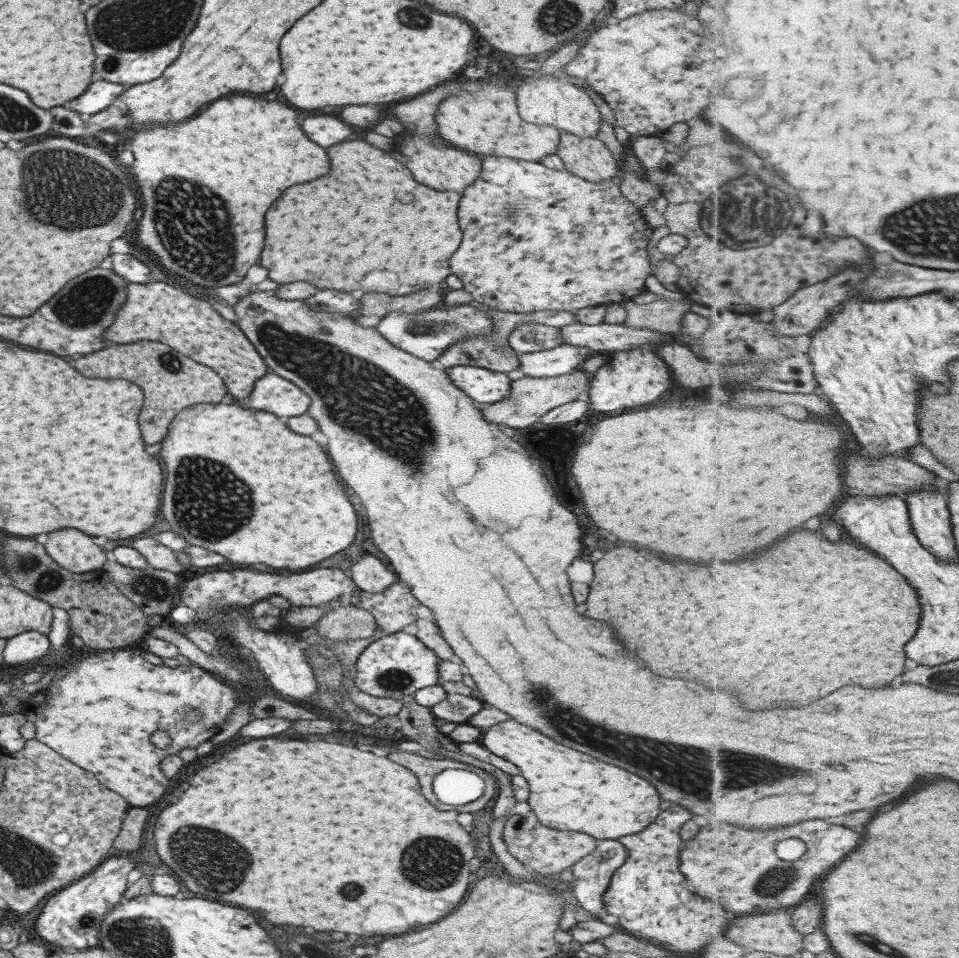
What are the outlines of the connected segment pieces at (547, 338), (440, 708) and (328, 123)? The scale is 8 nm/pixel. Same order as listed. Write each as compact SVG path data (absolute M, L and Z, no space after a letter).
M524 322L517 325L508 335L508 347L517 356L521 353L549 350L561 344L562 340L560 340L557 328L537 324L536 322Z
M447 693L443 701L431 707L430 712L435 719L441 718L446 722L460 724L479 712L483 706L483 703L475 698Z
M311 116L301 122L303 134L321 148L341 142L351 134L351 128L333 116Z

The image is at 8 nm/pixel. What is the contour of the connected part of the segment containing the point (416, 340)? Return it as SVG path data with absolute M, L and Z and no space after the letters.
M467 304L436 306L431 309L413 312L391 312L381 317L374 327L387 342L424 360L435 360L450 344L465 337L486 337L493 330L493 323L483 311Z

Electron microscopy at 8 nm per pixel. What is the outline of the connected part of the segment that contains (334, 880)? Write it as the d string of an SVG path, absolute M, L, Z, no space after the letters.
M263 738L237 746L231 752L225 752L215 764L209 764L203 770L195 772L193 784L181 794L181 798L163 808L155 818L153 840L161 862L173 870L173 874L183 882L185 889L201 896L209 896L207 900L233 900L233 904L237 906L257 910L263 918L267 918L273 924L295 924L309 926L319 932L333 930L357 936L399 935L399 932L404 933L413 926L431 924L447 916L467 892L467 862L475 856L475 846L471 842L471 836L455 822L455 816L457 812L439 812L427 800L423 800L415 776L407 768L387 758L379 758L371 752L361 752L357 748L341 744L329 744L323 740L279 742L277 738Z

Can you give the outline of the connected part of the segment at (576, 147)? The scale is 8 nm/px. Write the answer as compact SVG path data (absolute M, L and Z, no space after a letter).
M563 130L559 131L556 155L562 160L564 170L586 180L601 182L617 178L619 167L609 149L595 136L581 138Z

